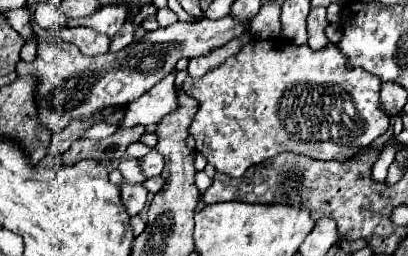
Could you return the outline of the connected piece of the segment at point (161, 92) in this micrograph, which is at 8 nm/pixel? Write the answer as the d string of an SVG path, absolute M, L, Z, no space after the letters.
M172 69L158 85L154 85L144 97L138 97L132 105L128 105L124 113L124 123L120 127L136 127L136 125L154 125L158 123L164 115L174 111L176 107L176 89L174 89L174 79L176 71Z

